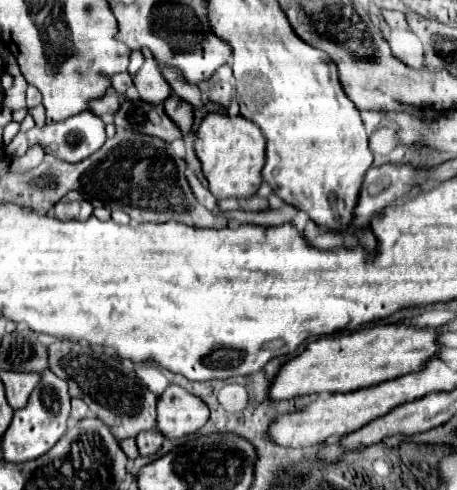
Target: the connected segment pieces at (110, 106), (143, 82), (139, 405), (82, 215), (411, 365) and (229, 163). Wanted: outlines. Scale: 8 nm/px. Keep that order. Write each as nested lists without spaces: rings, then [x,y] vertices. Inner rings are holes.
[[[110,88],[108,94],[102,100],[98,100],[98,102],[92,104],[92,112],[98,114],[98,116],[104,116],[104,114],[114,116],[120,110],[122,102],[124,102],[124,96],[120,96],[114,88]]]
[[[154,56],[146,58],[140,72],[134,76],[134,84],[136,84],[138,92],[140,92],[142,102],[152,104],[152,106],[162,104],[168,96],[172,96],[172,88],[166,82],[166,78],[162,76]]]
[[[66,340],[66,344],[58,344],[58,376],[70,384],[70,396],[82,398],[118,440],[136,438],[140,432],[156,428],[156,394],[142,384],[134,370],[126,372],[116,356],[98,354],[92,348]]]
[[[68,192],[56,206],[54,206],[54,216],[60,220],[86,220],[92,216],[92,204],[84,200],[78,192]]]
[[[396,324],[360,328],[352,334],[320,338],[316,342],[310,342],[306,350],[302,350],[278,370],[274,382],[268,388],[268,396],[276,402],[298,398],[304,394],[336,394],[368,388],[414,372],[414,368],[422,368],[422,364],[426,364],[426,360],[438,350],[440,346],[436,344],[434,328],[414,328]]]
[[[208,114],[198,132],[196,132],[196,154],[202,162],[202,172],[208,180],[210,192],[218,198],[238,198],[246,200],[252,198],[260,184],[262,184],[262,166],[264,166],[264,150],[266,150],[266,140],[260,132],[258,126],[254,126],[250,120],[236,116],[224,116],[224,114]]]

